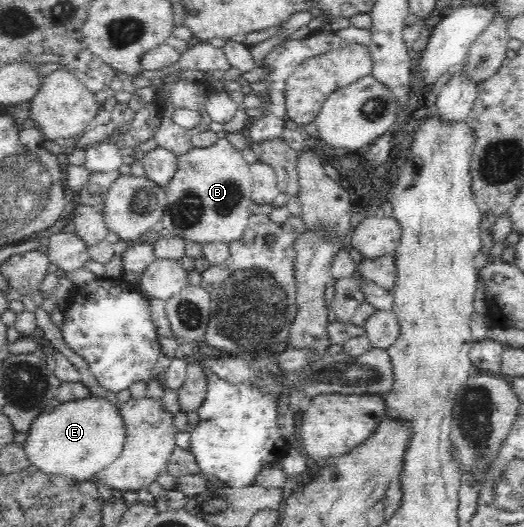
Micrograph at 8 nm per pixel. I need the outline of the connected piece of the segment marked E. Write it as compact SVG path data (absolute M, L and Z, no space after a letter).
M103 397L62 402L51 413L34 419L23 449L31 466L45 475L90 481L94 475L111 465L122 452L125 434L118 407Z

